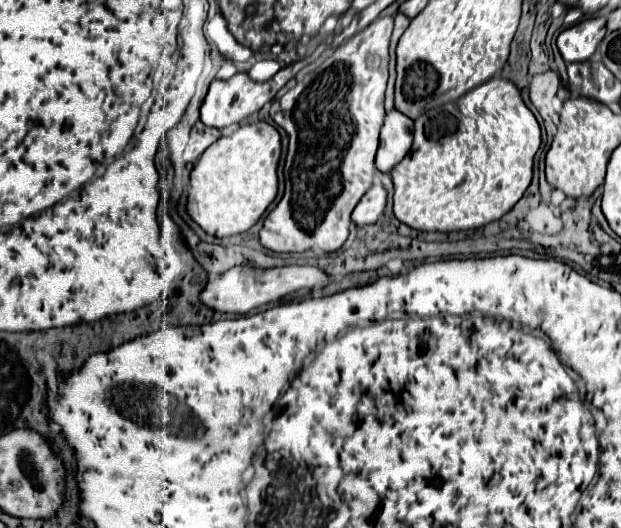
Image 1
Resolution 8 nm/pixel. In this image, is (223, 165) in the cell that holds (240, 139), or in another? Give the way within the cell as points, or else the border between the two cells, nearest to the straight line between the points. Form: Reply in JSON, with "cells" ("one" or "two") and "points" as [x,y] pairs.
{"cells":"one","points":[[235,154]]}

